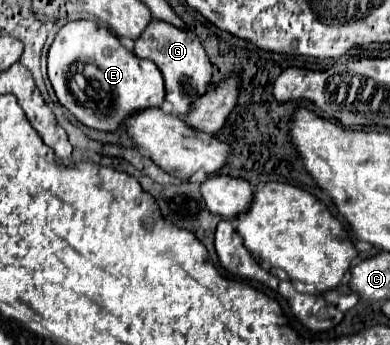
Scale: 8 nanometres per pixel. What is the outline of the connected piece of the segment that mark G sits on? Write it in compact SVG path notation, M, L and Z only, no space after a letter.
M153 19L145 27L145 31L135 39L133 53L137 53L143 59L155 61L155 65L159 67L159 71L163 73L163 79L165 79L167 101L171 101L173 111L179 113L179 117L183 117L183 113L189 111L189 105L193 101L197 101L209 89L211 63L193 31L183 31L171 23Z

